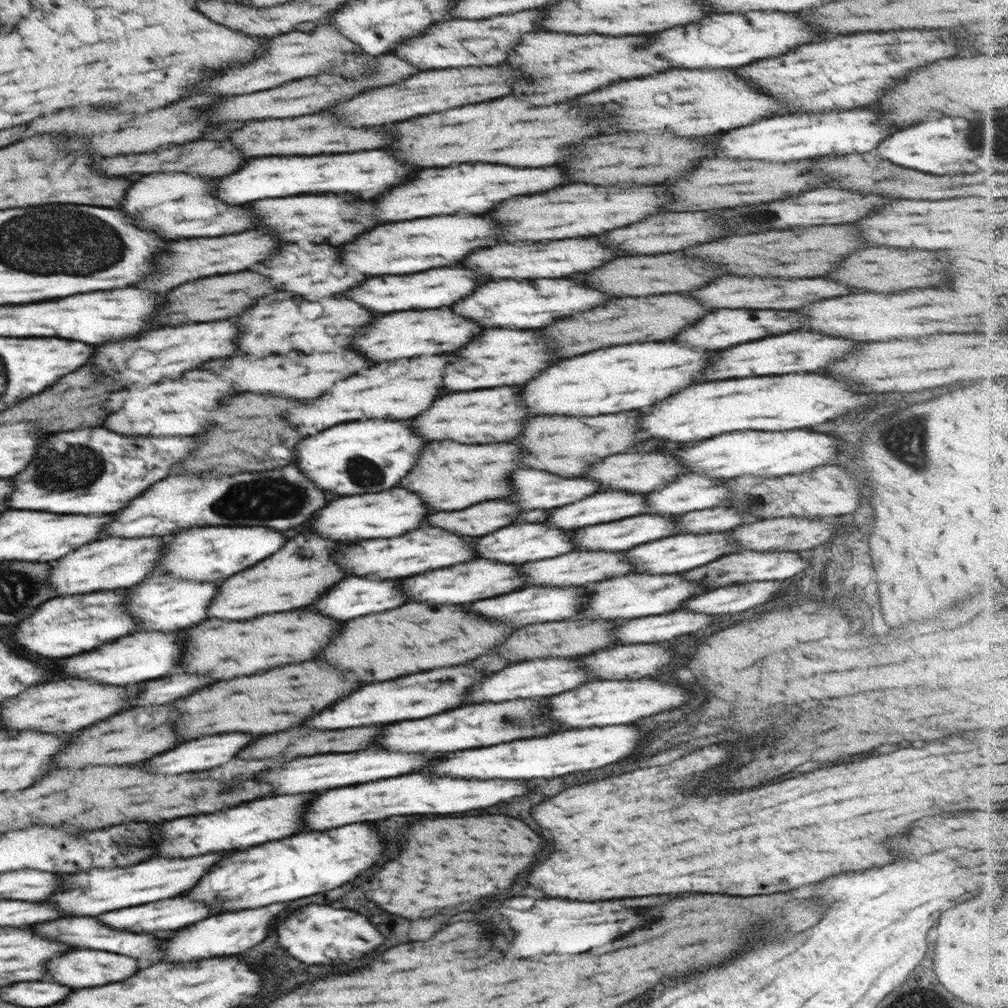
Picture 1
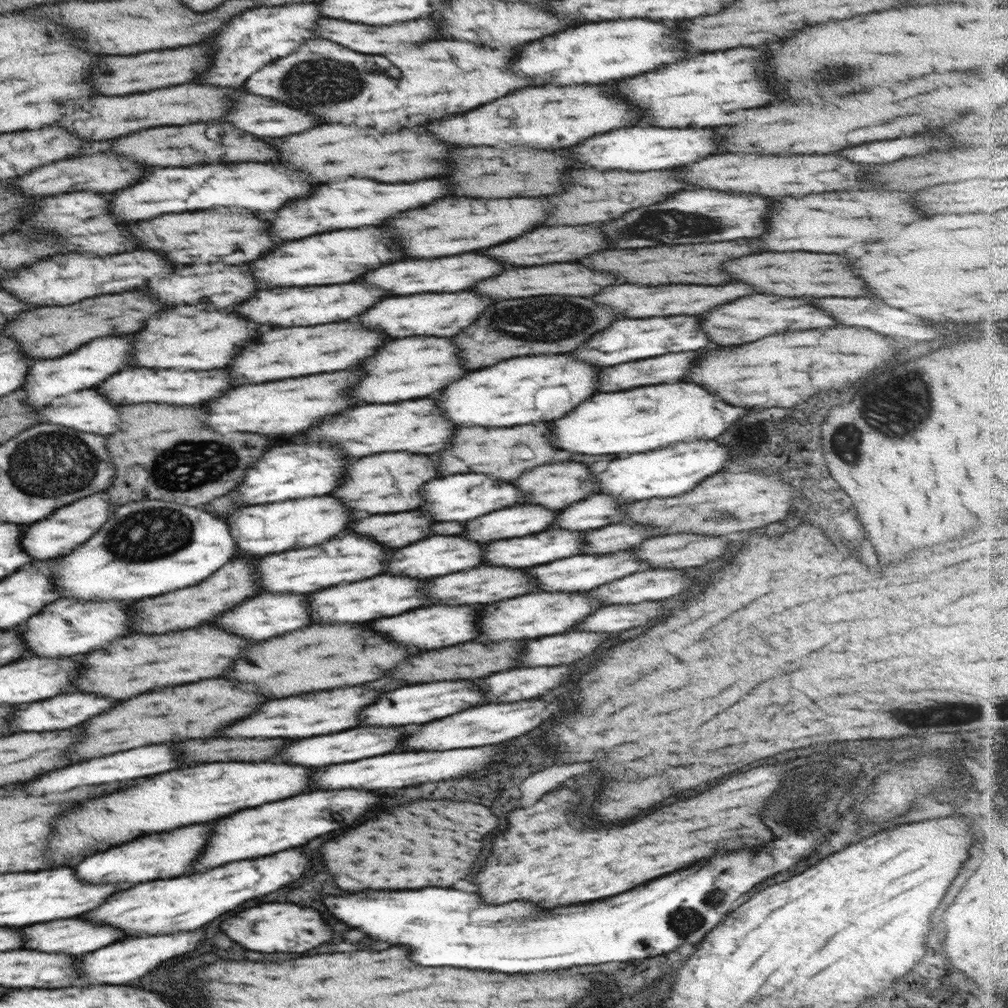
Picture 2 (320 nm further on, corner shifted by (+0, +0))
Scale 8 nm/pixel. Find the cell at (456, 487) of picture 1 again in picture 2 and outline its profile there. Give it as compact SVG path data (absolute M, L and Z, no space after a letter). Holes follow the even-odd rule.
M396 452L396 454L376 454L376 456L366 456L366 458L360 458L356 462L352 462L348 466L348 470L344 472L344 478L342 478L342 484L336 488L336 494L332 492L332 496L338 496L346 508L350 508L352 512L368 512L368 514L394 514L394 512L408 512L408 510L416 510L416 506L420 506L420 494L418 494L418 488L424 484L424 480L432 480L436 478L436 462L430 460L428 456L416 456L416 454L406 454L406 452Z

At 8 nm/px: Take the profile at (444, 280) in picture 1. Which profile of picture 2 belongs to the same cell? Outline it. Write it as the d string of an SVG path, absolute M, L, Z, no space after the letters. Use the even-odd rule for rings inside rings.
M336 284L336 286L306 286L306 288L284 288L284 290L262 290L250 296L242 304L234 306L232 312L244 316L246 320L254 320L256 324L274 324L274 326L316 326L338 320L348 320L368 306L380 302L384 292L374 286L364 284Z

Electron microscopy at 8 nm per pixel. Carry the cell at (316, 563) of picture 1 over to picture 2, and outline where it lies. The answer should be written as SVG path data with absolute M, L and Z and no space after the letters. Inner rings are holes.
M234 560L222 566L220 572L216 570L216 574L208 576L208 580L196 586L182 588L182 590L164 594L160 598L146 598L144 602L142 600L134 602L132 604L134 624L130 624L130 630L140 632L140 634L164 634L172 630L176 632L184 628L196 628L198 624L210 622L212 618L220 616L224 610L230 610L242 600L260 594L260 590L256 590L256 576L254 576L256 572L252 570L252 566L254 566L254 560ZM142 610L144 610L144 616L142 616ZM142 618L144 618L144 626L142 626Z

